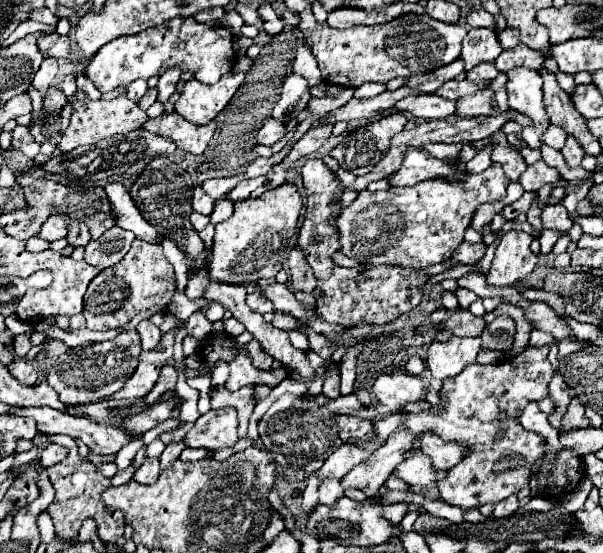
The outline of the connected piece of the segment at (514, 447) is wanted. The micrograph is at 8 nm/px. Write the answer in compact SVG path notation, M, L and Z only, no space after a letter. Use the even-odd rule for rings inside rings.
M527 344L527 348L523 348L519 354L515 354L513 358L505 358L499 364L467 364L461 374L443 380L443 386L439 390L441 402L437 406L431 406L429 410L423 410L419 414L403 410L373 420L371 440L363 442L363 446L351 446L349 442L345 442L325 460L321 470L313 472L307 478L307 486L301 494L301 508L305 518L309 518L311 510L315 510L315 506L319 504L317 488L323 478L343 478L353 466L365 462L371 452L383 446L383 442L387 442L387 438L401 424L411 434L433 432L445 442L457 442L467 448L463 460L451 470L447 470L447 476L443 480L435 482L445 502L455 504L459 508L477 508L481 504L497 504L511 494L517 494L521 488L527 488L535 474L535 468L539 466L539 462L543 462L547 454L547 442L543 436L525 430L519 424L519 414L525 410L525 404L541 402L549 394L547 384L553 376L553 368L547 360L547 354L547 344ZM501 414L505 414L507 418L507 430L499 436Z

